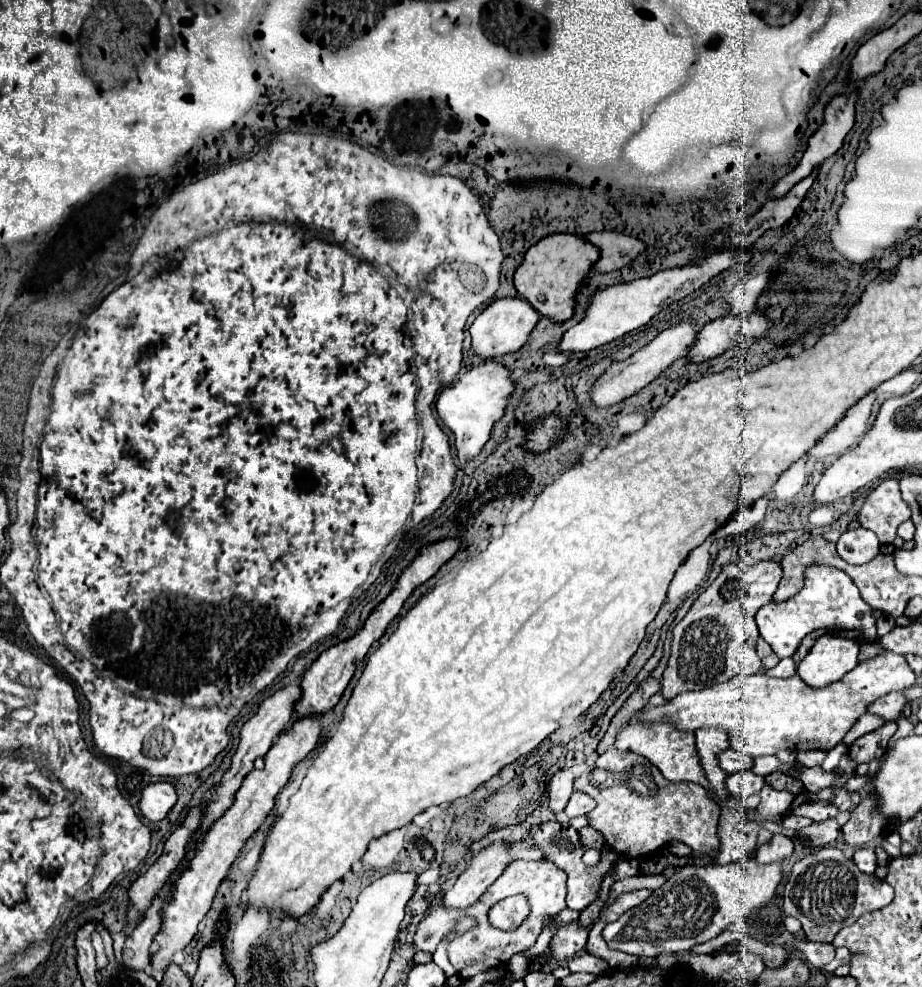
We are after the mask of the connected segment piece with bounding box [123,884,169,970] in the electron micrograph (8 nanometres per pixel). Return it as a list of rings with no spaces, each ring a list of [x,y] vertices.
[[[165,884],[165,888],[159,892],[155,902],[147,910],[147,916],[135,926],[135,930],[125,942],[123,964],[127,964],[129,970],[131,968],[145,970],[151,964],[151,944],[153,944],[153,936],[159,932],[161,904],[163,900],[167,900],[167,892],[169,892],[169,884]]]

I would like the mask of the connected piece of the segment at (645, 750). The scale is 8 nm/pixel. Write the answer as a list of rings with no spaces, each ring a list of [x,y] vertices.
[[[627,724],[617,734],[615,746],[619,750],[631,750],[631,752],[645,756],[671,782],[687,780],[687,782],[701,784],[711,794],[711,800],[715,800],[715,794],[711,792],[711,786],[707,784],[707,774],[705,774],[703,766],[699,766],[699,754],[697,754],[693,732],[681,732],[681,730],[673,728],[671,724]]]

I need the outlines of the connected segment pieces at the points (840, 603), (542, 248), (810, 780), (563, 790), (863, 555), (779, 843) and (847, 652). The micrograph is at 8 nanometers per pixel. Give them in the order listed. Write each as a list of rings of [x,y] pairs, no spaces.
[[[809,566],[805,570],[805,588],[785,600],[785,602],[771,602],[765,604],[755,620],[759,626],[761,638],[773,648],[773,652],[779,658],[789,658],[797,652],[801,640],[815,632],[815,630],[825,630],[825,628],[843,628],[843,630],[857,630],[859,632],[859,642],[875,642],[877,640],[877,630],[875,630],[875,618],[873,618],[873,608],[859,596],[859,590],[855,582],[841,570],[837,568],[827,568],[827,566]]]
[[[571,234],[547,236],[527,250],[521,266],[515,272],[515,288],[519,296],[525,298],[535,310],[553,320],[563,322],[571,318],[575,306],[575,292],[583,284],[585,276],[589,274],[597,258],[599,250],[579,236]]]
[[[813,766],[807,768],[799,780],[803,782],[803,786],[807,788],[807,792],[815,792],[815,788],[827,788],[833,786],[835,780],[839,780],[839,772],[827,772],[821,766]]]
[[[571,768],[557,770],[555,776],[551,778],[551,782],[549,782],[549,806],[555,814],[567,806],[571,792],[573,792],[573,780],[575,780],[575,776],[573,776]]]
[[[853,528],[841,534],[837,552],[849,564],[867,564],[879,554],[879,540],[867,528]]]
[[[775,834],[769,842],[757,848],[755,860],[759,864],[771,864],[771,862],[787,860],[791,854],[793,854],[793,840],[783,834]]]
[[[821,636],[815,640],[809,654],[797,666],[797,674],[815,688],[825,688],[835,680],[841,680],[849,670],[855,668],[859,644],[855,640]]]

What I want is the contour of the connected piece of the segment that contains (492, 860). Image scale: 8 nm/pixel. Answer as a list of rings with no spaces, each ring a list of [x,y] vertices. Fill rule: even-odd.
[[[491,844],[483,848],[445,892],[443,906],[455,910],[471,908],[471,904],[475,904],[475,900],[487,892],[487,888],[493,884],[493,880],[499,878],[509,862],[509,850],[503,844]]]

